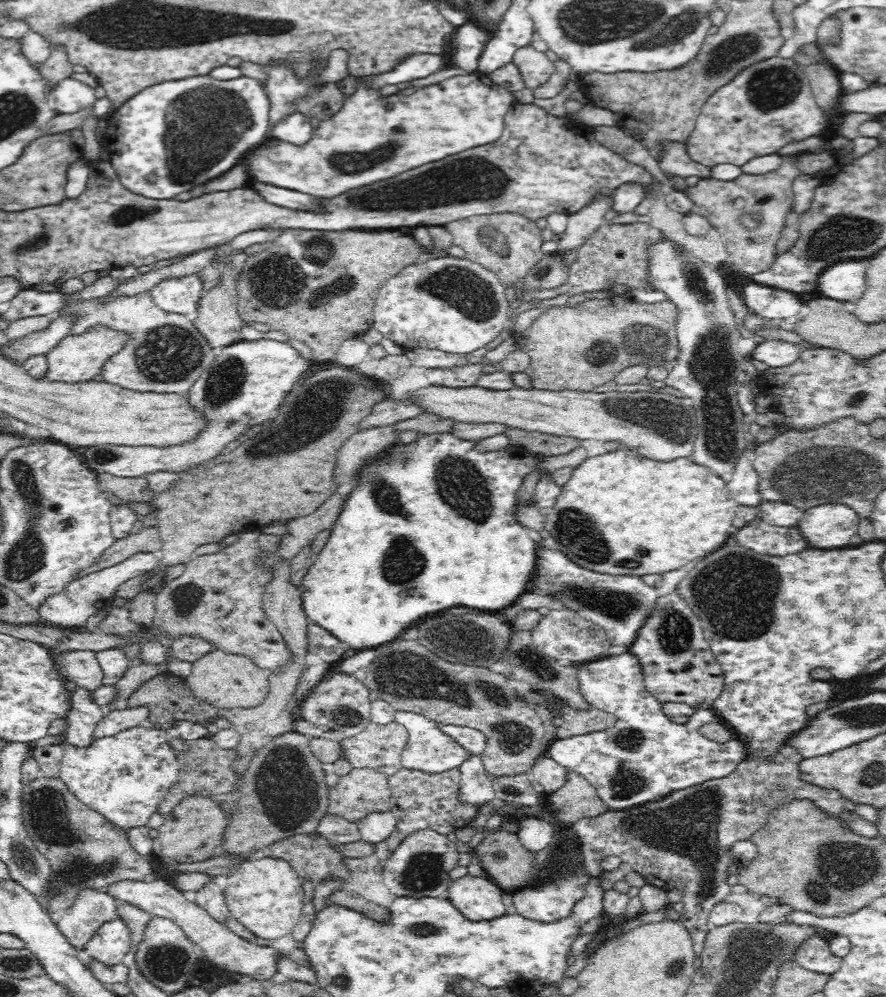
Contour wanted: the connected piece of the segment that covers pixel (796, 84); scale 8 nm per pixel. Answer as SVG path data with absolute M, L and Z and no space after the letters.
M778 55L746 64L705 102L686 143L690 156L709 167L722 162L742 166L750 158L774 154L790 142L819 135L831 122L810 94L808 78L797 61Z

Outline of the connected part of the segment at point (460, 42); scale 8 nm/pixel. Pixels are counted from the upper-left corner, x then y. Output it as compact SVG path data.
M471 19L461 26L454 27L453 32L456 32L454 34L456 54L453 58L457 66L469 71L470 74L476 72L480 66L481 56L493 39L493 35L481 30L478 23Z

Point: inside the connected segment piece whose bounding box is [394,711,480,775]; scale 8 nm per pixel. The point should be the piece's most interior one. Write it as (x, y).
(429, 751)

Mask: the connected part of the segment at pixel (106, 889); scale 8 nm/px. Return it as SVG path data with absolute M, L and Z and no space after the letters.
M157 877L153 881L118 880L106 884L101 890L110 898L138 907L152 917L171 920L193 943L199 946L202 955L214 965L240 972L242 975L250 975L259 980L268 979L276 971L274 960L279 954L277 951L269 946L257 945L254 940L250 941L238 936L195 902L187 900L180 889L176 889L174 885L170 885L161 878Z

